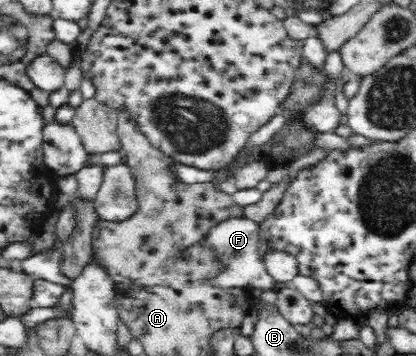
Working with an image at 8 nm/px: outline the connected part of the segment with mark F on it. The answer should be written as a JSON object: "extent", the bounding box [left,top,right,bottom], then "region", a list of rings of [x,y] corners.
{"extent":[209,217,276,290],"region":[[[241,217],[239,219],[227,219],[209,231],[209,243],[213,244],[213,248],[217,248],[217,251],[224,257],[224,264],[228,265],[227,270],[216,278],[217,283],[219,283],[217,287],[228,290],[233,287],[270,290],[275,286],[276,279],[266,271],[264,260],[261,259],[259,253],[259,227],[260,224],[257,221]]]}

